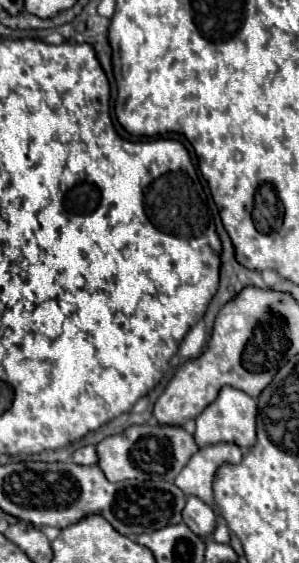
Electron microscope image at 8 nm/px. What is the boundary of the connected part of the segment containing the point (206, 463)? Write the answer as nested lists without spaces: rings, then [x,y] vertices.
[[[219,442],[213,446],[205,446],[199,448],[191,460],[187,462],[187,466],[183,468],[183,472],[177,476],[175,484],[189,496],[197,496],[207,504],[213,504],[213,476],[215,470],[229,462],[229,464],[237,464],[241,460],[243,452],[237,444],[231,442]]]

